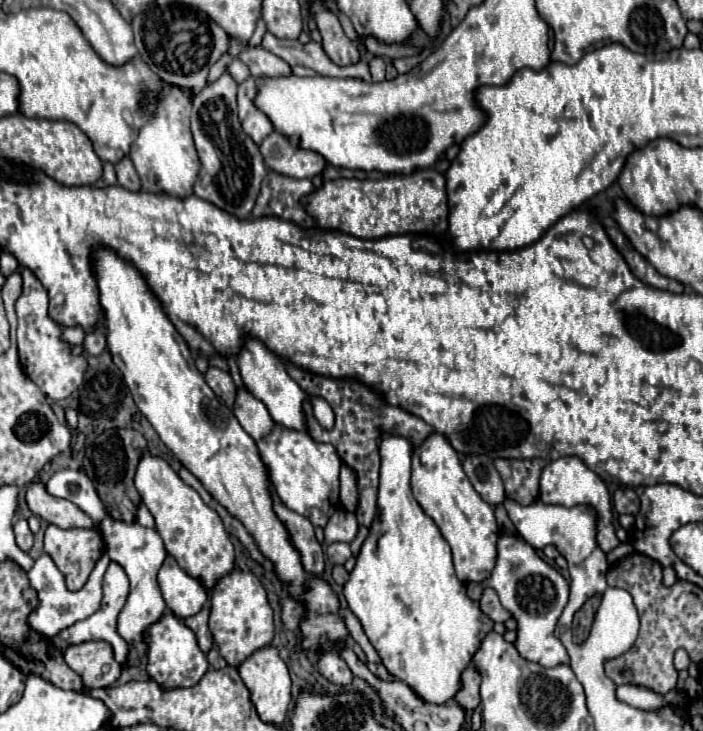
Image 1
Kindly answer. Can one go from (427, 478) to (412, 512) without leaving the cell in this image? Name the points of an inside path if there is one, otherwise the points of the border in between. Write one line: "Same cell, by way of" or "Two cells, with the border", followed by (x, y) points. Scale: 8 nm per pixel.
Two cells, with the border (414, 447), (411, 458), (411, 490), (414, 499), (420, 504), (424, 513), (434, 520), (444, 539), (446, 539), (447, 544), (450, 545), (451, 551)

